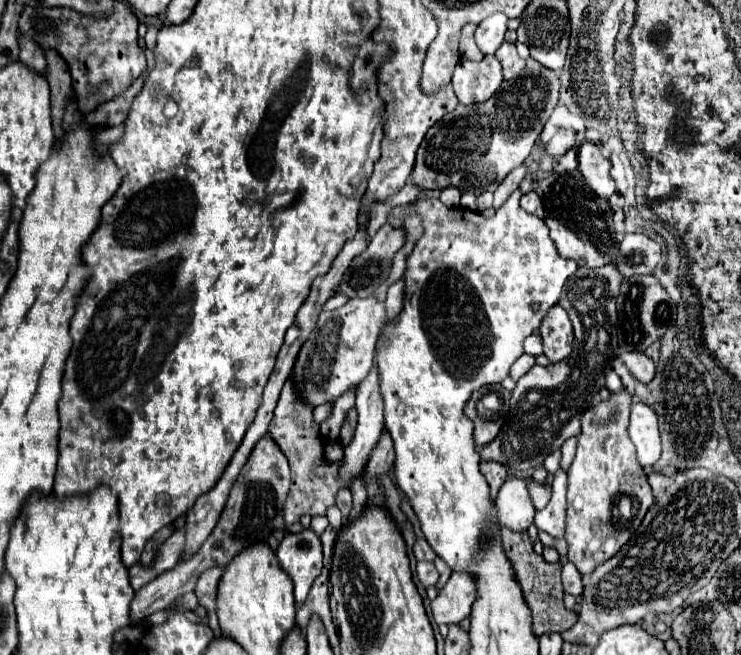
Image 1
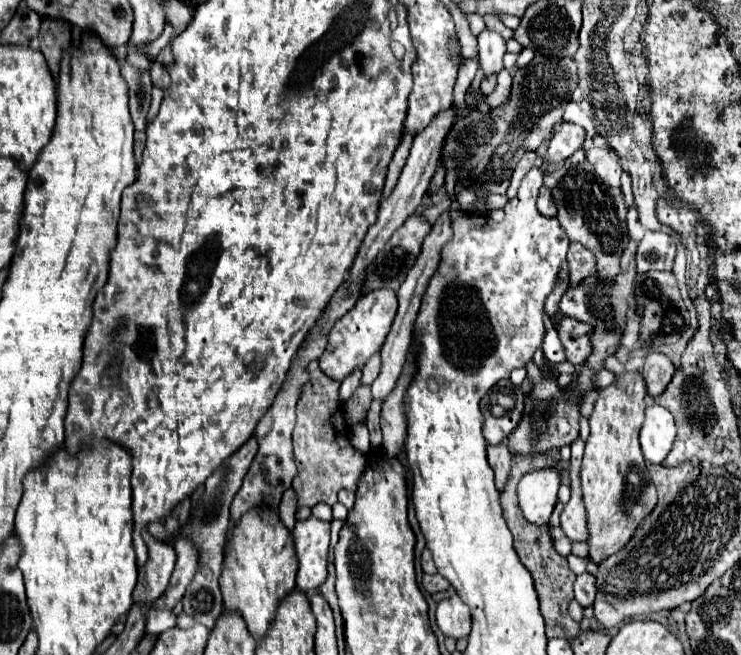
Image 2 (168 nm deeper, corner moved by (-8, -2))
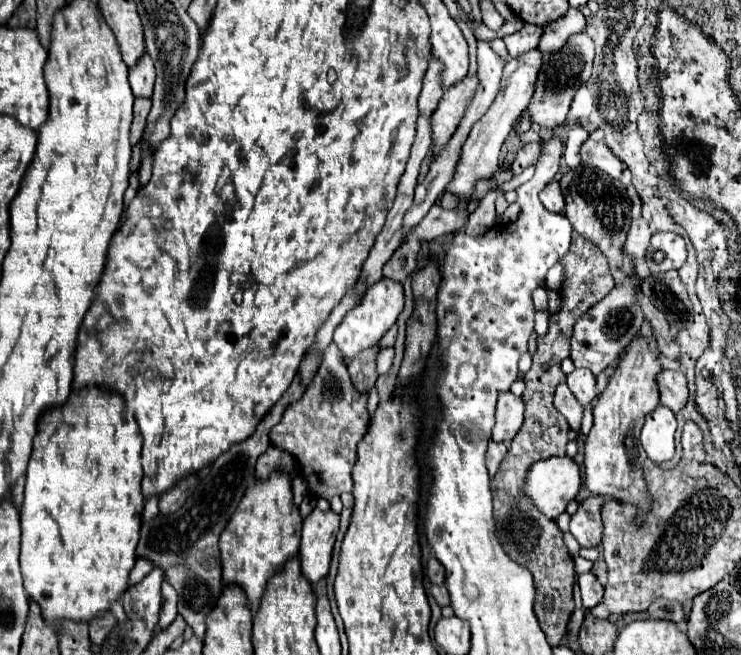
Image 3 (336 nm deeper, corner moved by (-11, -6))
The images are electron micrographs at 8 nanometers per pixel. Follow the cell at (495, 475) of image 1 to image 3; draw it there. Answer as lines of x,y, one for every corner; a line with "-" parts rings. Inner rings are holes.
489,441
489,449
487,449
487,469
489,469
489,475
491,477
495,477
495,473
499,471
499,465
505,459
505,455
507,455
507,445

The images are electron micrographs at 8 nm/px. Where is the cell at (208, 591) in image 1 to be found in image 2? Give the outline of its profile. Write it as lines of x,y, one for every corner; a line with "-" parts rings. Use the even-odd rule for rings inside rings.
252,435
238,451
234,451
228,459
222,461
222,465
218,467
218,471
214,471
206,483
204,483
204,493
198,499
198,503
192,507
190,517
184,525
178,527
178,531
166,539
168,545
174,545
178,537
192,537
192,541
196,543
196,549
200,551
198,555
198,571
194,573
190,585
186,587
186,593
182,597
182,607
184,613
194,617
196,623
202,623
204,627
212,629
216,619
220,617
220,613
224,611
224,603
222,603
222,595
218,589
218,577
222,571
222,559
224,559
224,543
228,537
228,529
230,529
230,503
234,499
234,495
240,491
242,487
242,479
254,459
258,451
258,441

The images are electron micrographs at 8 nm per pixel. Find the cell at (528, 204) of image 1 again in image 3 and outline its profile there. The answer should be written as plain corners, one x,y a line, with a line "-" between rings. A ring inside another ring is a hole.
553,181
553,183
549,183
543,191
541,191
541,195
539,195
539,199
541,199
541,203
543,203
543,207
547,209
547,211
553,211
553,213
561,213
563,211
563,195
561,195
561,189
559,189
559,183
557,181

